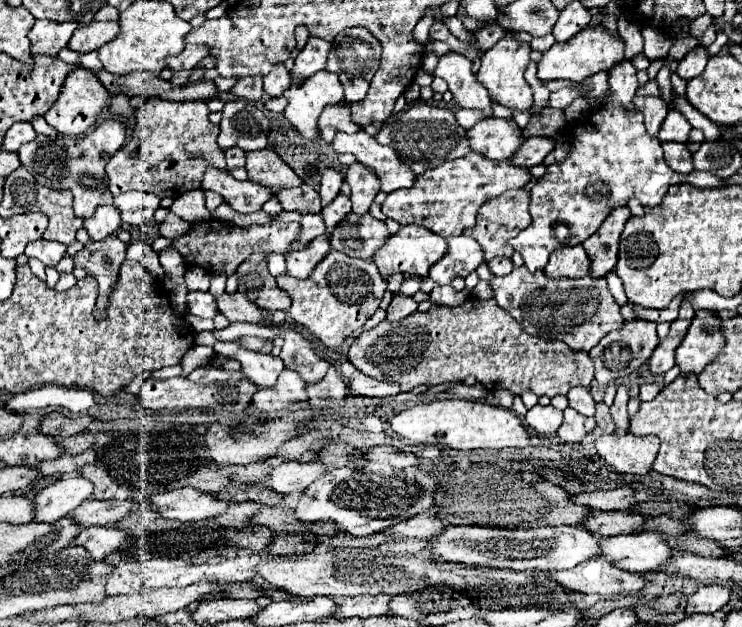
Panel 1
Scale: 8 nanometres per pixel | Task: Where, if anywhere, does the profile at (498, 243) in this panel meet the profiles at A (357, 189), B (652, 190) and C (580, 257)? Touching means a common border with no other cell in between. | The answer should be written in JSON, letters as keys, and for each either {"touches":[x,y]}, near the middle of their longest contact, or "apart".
{"A":"apart","B":{"touches":[525,227]},"C":"apart"}

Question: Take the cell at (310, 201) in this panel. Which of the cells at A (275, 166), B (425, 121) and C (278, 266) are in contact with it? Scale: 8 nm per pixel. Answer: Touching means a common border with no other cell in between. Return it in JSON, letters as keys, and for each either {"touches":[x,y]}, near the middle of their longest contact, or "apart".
{"A":{"touches":[288,188]},"B":"apart","C":"apart"}

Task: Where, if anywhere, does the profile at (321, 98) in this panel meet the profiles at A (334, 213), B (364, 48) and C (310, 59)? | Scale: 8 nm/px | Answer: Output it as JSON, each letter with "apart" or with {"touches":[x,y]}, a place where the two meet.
{"A":"apart","B":{"touches":[340,83]},"C":{"touches":[307,77]}}

